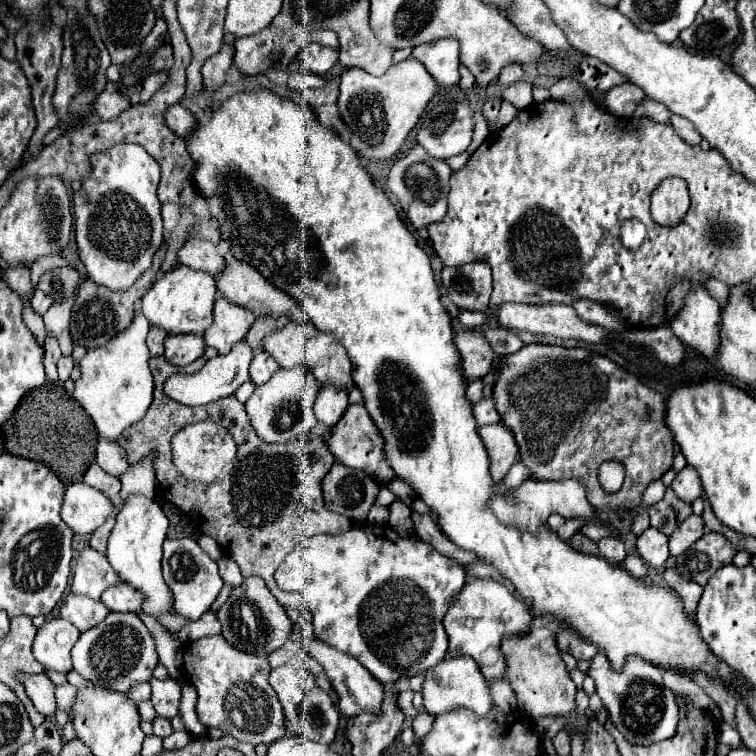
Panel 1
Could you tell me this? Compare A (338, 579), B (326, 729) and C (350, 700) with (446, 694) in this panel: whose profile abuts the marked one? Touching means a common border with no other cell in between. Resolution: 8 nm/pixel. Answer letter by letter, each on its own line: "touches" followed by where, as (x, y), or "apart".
A: touches (434, 664)
B: apart
C: apart

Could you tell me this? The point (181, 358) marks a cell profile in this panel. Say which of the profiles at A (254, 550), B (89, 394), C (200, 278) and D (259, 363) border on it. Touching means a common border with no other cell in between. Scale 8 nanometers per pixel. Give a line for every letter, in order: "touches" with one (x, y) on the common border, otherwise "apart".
A: touches (179, 365)
B: apart
C: touches (185, 333)
D: apart

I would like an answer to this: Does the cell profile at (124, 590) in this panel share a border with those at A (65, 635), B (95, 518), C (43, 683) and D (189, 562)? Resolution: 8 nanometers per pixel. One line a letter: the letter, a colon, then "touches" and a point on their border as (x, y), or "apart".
A: apart
B: apart
C: apart
D: apart

